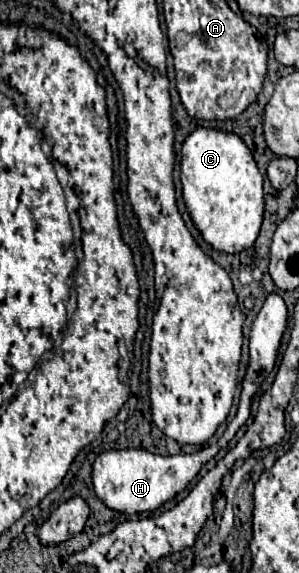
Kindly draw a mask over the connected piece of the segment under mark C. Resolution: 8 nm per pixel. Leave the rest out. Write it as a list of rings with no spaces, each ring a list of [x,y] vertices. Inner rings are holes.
[[[195,128],[181,148],[181,184],[185,206],[205,242],[227,254],[253,246],[263,220],[263,176],[237,134]]]

